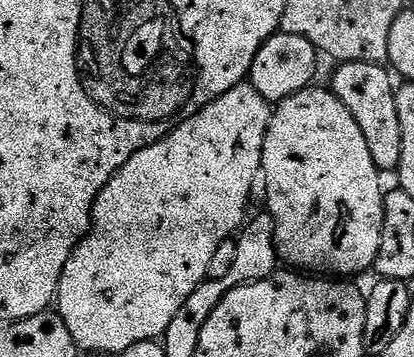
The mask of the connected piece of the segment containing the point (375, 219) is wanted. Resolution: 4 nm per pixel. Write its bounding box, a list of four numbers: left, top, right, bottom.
[261,87,386,279]

